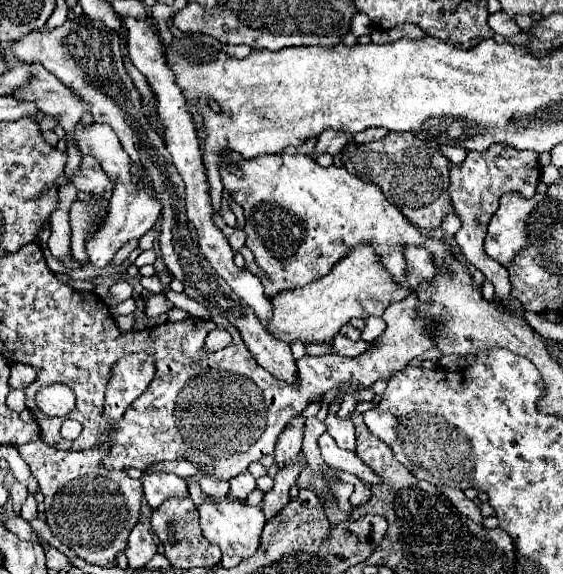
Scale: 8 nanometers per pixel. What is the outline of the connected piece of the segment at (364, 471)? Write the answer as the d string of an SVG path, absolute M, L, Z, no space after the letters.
M325 432L323 436L319 436L319 448L321 448L321 456L323 460L337 470L345 470L355 474L359 480L367 482L367 484L377 484L379 478L377 474L373 474L373 470L369 466L365 466L361 460L357 460L357 454L351 450L343 450L335 444L335 440Z

